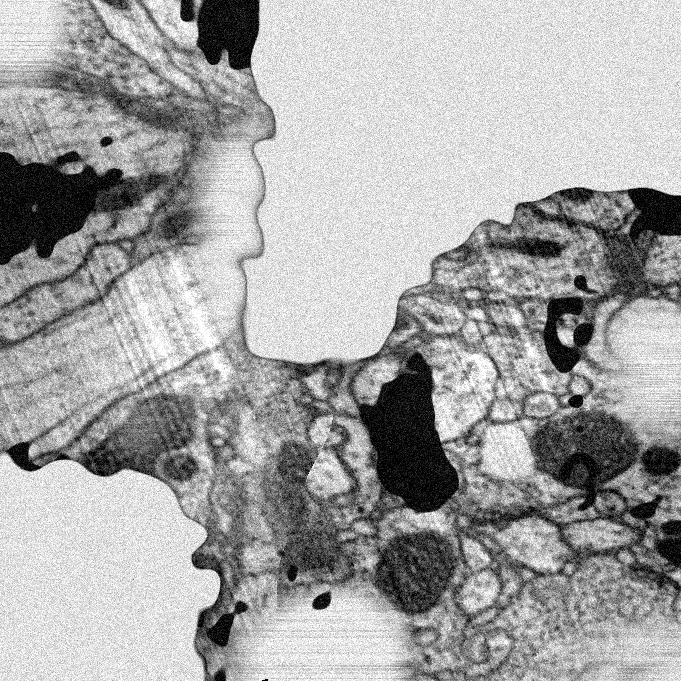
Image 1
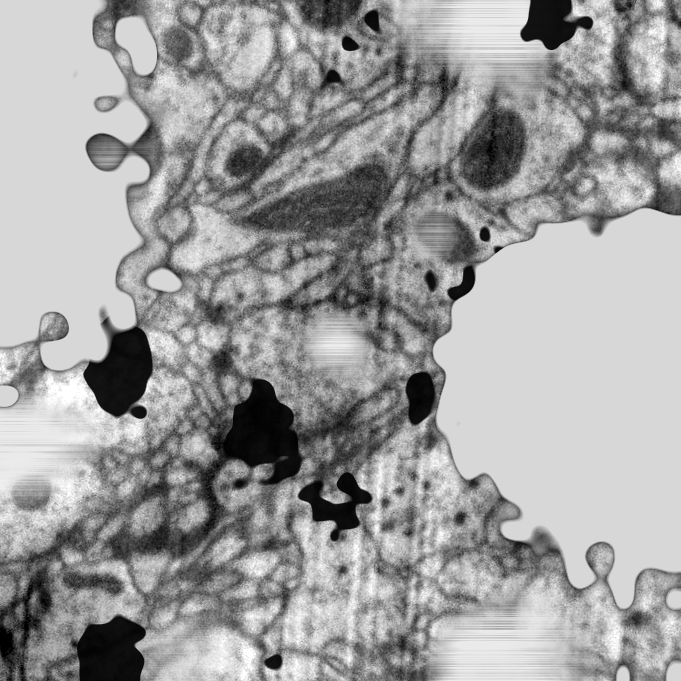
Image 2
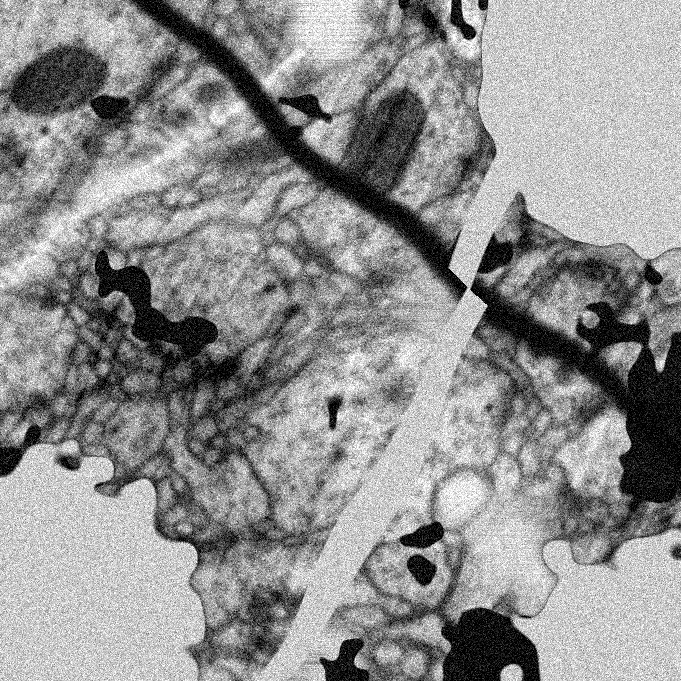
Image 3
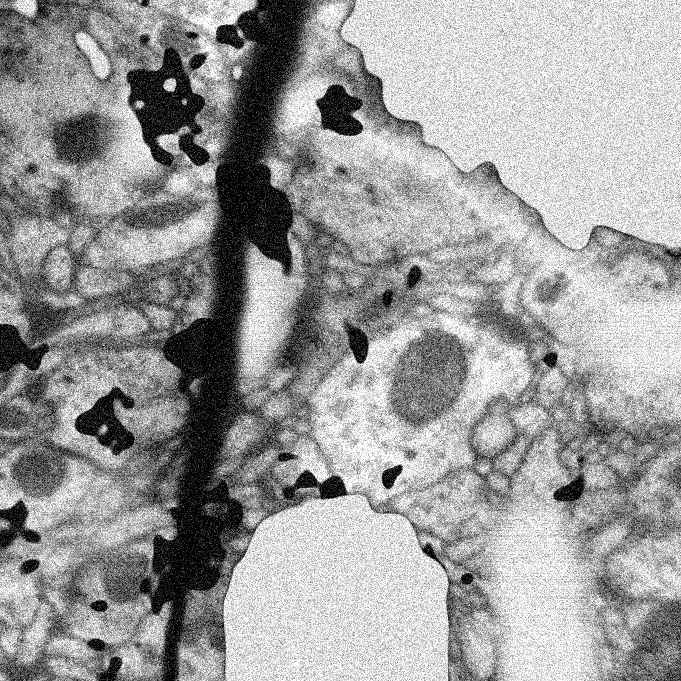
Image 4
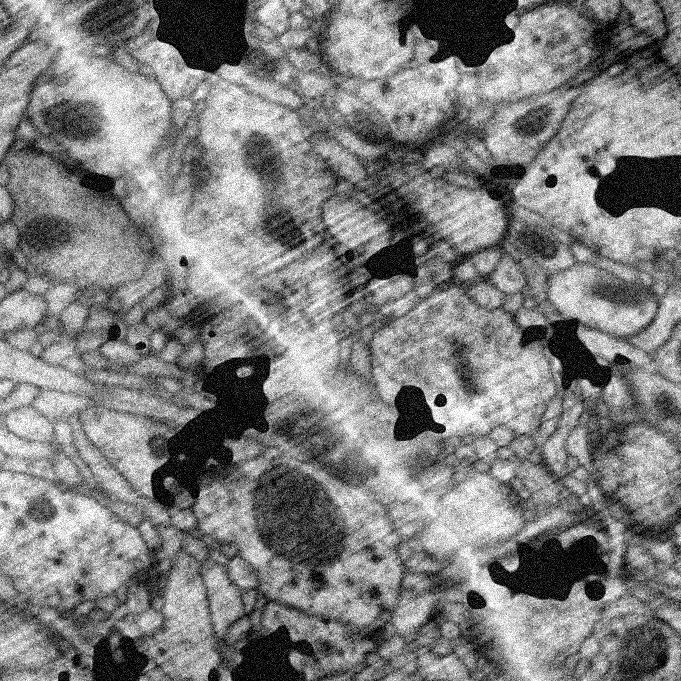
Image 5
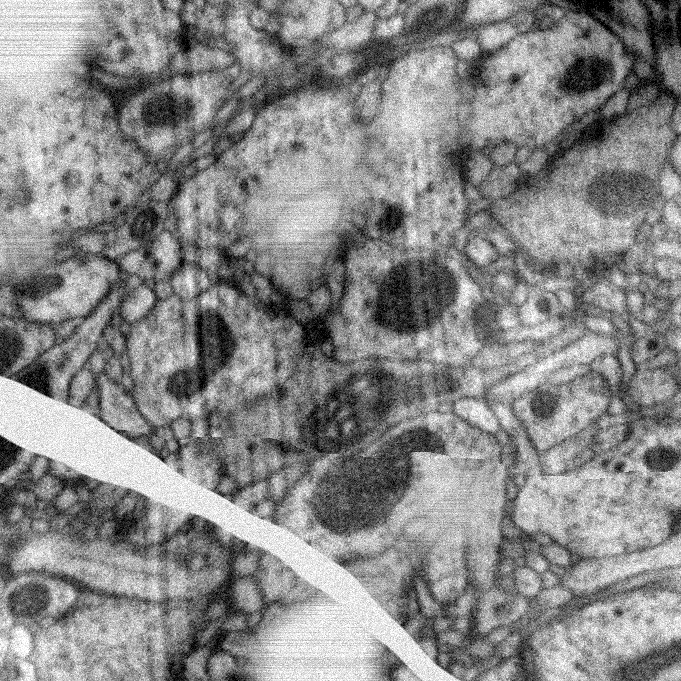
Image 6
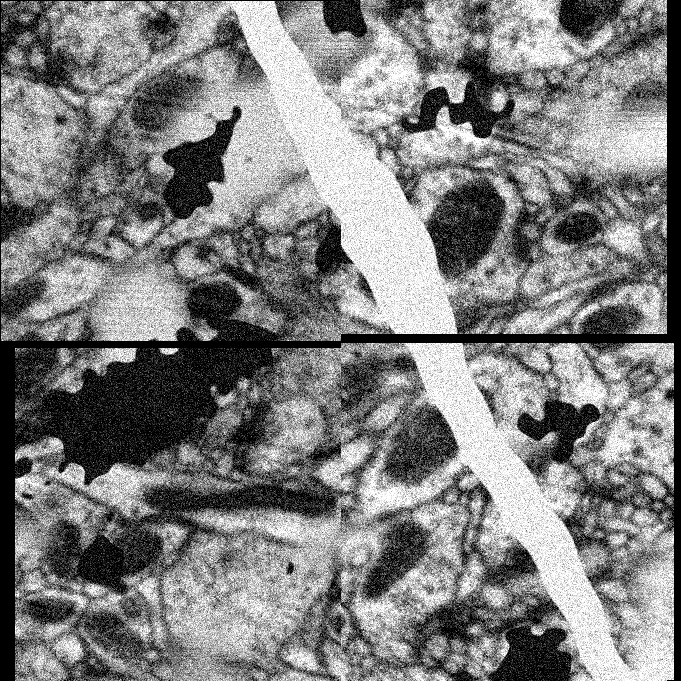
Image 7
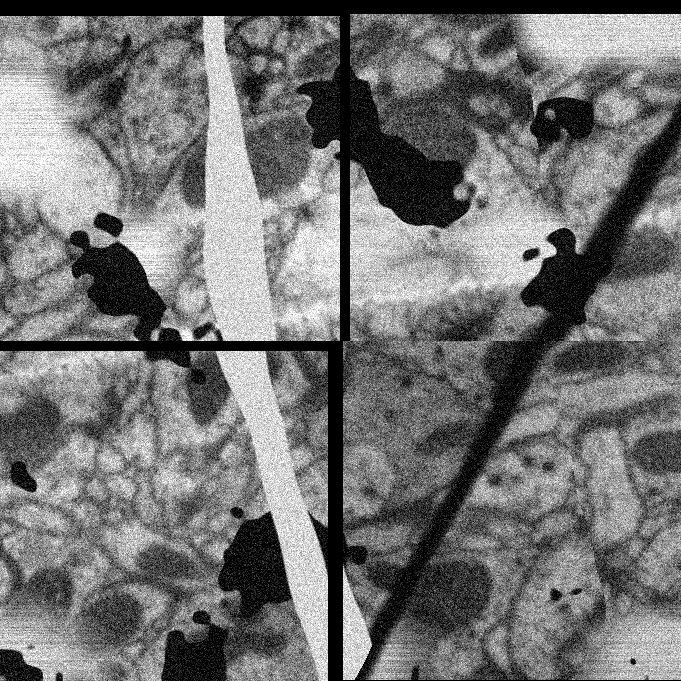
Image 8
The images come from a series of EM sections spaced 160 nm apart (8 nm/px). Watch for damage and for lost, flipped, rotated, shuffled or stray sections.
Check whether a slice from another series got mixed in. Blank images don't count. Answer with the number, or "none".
1

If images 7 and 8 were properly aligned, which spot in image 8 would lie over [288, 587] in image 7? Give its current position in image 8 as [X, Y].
[285, 669]

